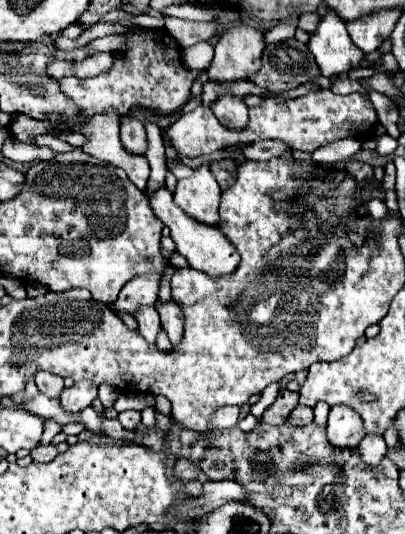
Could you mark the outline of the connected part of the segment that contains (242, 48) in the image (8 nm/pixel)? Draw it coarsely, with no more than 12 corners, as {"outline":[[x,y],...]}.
{"outline":[[248,25],[216,43],[208,77],[248,81],[262,67],[264,35]]}

